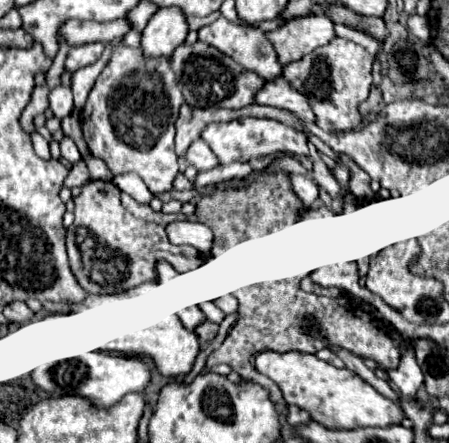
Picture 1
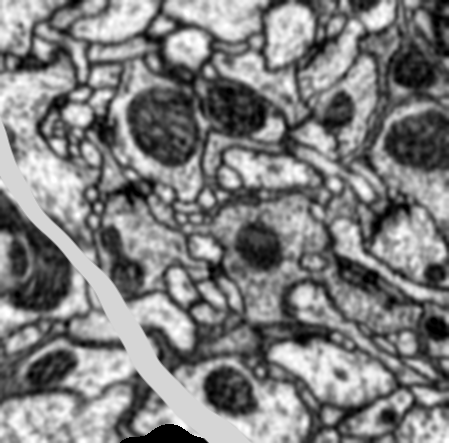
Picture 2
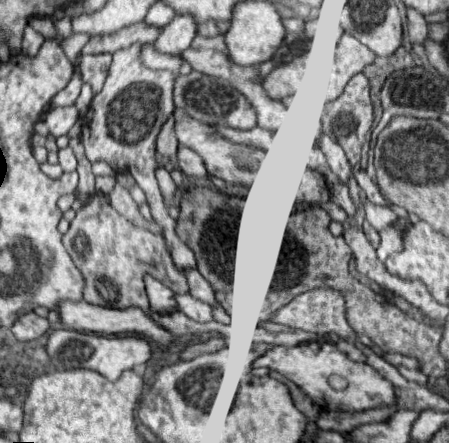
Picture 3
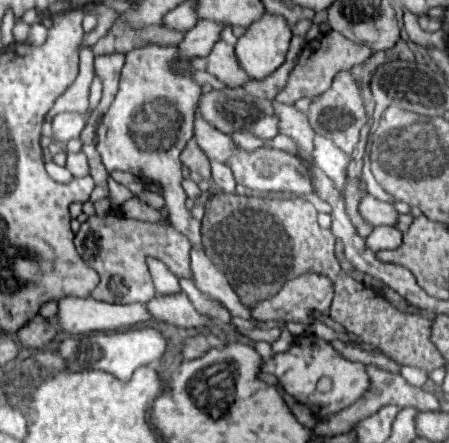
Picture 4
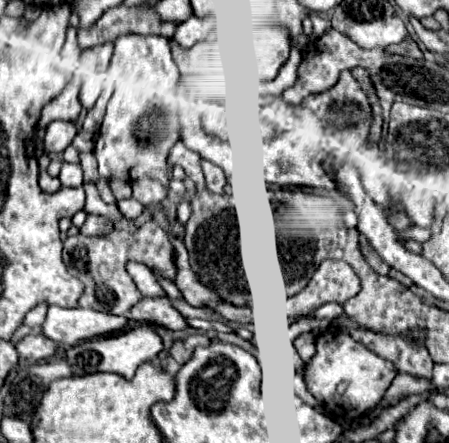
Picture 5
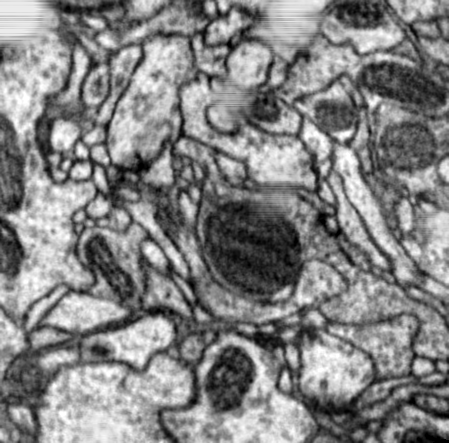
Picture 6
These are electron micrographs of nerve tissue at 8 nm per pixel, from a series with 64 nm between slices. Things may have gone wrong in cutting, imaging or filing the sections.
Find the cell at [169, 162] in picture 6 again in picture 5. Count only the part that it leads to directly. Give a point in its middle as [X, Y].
[149, 194]

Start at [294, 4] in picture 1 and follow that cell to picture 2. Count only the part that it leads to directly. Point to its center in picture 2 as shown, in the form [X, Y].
[336, 25]

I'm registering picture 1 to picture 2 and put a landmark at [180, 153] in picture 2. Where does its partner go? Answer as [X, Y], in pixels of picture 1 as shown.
[151, 137]

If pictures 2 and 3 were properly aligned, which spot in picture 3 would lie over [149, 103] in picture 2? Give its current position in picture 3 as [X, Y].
[125, 95]

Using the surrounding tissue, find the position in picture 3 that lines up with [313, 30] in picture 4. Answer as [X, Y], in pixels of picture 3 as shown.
[304, 29]

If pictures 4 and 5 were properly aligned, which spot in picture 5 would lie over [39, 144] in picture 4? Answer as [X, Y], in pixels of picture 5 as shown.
[31, 154]

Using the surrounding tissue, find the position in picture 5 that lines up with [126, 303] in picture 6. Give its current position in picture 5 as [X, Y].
[110, 312]

